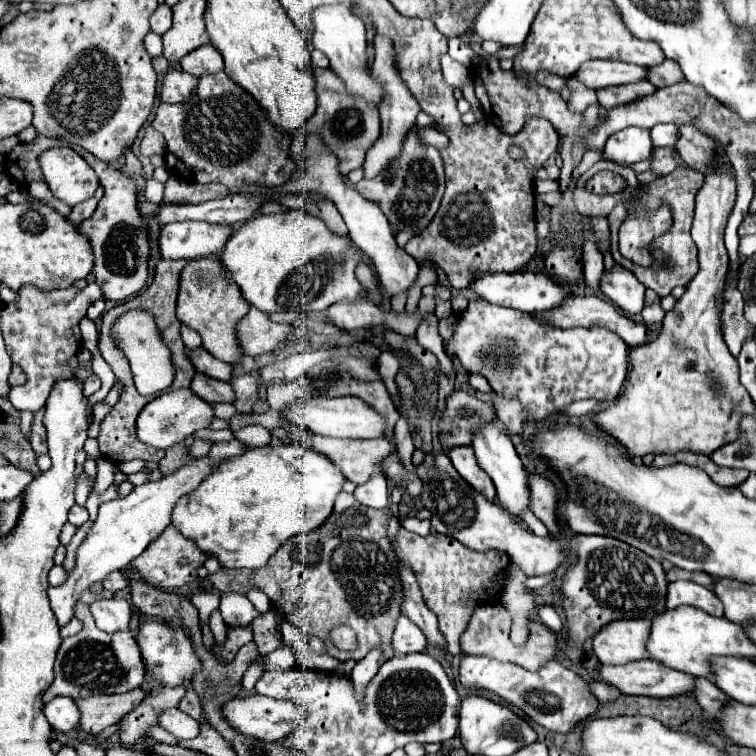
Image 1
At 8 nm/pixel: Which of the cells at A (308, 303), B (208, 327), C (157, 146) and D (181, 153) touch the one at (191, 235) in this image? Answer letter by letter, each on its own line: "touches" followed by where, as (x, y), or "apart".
A: touches (224, 244)
B: touches (203, 256)
C: apart
D: apart

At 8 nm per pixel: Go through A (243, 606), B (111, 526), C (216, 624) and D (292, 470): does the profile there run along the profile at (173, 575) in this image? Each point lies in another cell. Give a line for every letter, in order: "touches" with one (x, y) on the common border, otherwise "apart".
A: apart
B: touches (150, 543)
C: apart
D: touches (189, 539)

